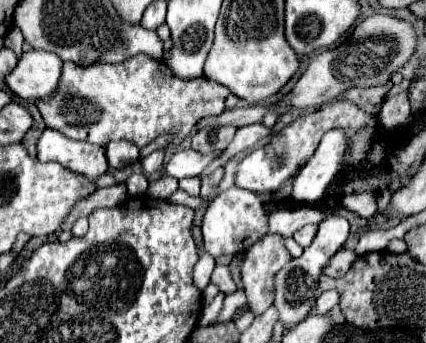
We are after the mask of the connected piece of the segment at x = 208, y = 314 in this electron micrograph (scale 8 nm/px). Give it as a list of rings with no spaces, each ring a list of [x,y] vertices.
[[[219,293],[215,299],[213,299],[213,303],[211,305],[207,305],[207,307],[203,307],[203,313],[201,315],[205,315],[203,319],[207,321],[207,323],[211,323],[215,317],[217,317],[217,313],[221,311],[221,305],[223,305],[223,299],[225,299],[225,293]]]

